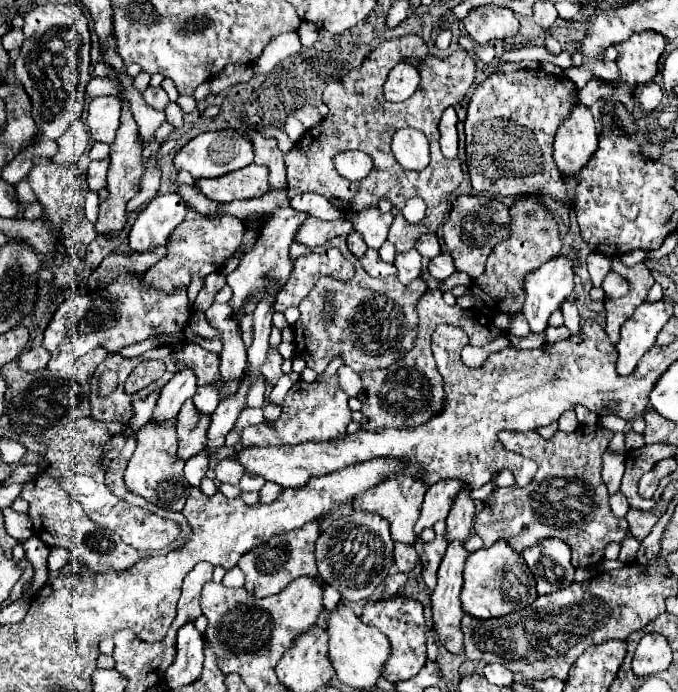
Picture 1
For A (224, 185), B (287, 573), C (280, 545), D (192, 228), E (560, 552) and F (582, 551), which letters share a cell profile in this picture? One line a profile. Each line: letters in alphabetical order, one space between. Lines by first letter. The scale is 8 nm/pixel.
A
B C
D
E
F

